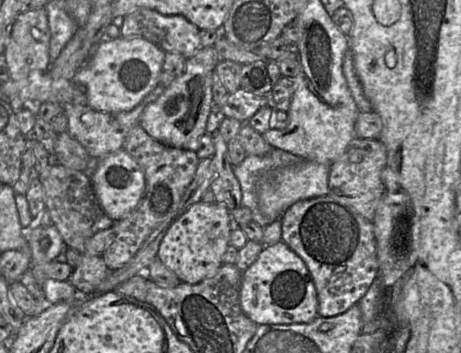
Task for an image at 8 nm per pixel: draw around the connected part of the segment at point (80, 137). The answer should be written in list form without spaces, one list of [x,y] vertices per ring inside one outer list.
[[[158,84],[136,107],[127,112],[103,113],[92,109],[88,105],[65,104],[61,107],[67,117],[67,132],[84,147],[90,157],[103,159],[106,155],[123,149],[129,130],[133,126],[139,125],[139,118],[145,107],[155,101],[164,90],[165,87]]]

